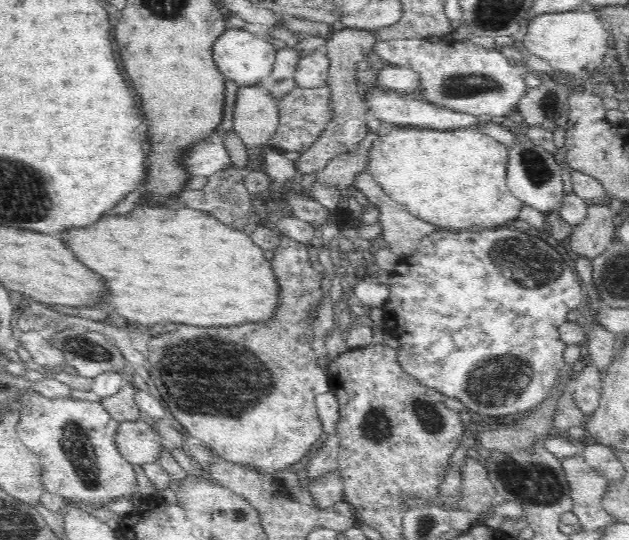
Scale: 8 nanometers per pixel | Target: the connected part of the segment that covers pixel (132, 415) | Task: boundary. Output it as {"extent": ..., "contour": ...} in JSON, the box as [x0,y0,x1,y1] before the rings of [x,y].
{"extent":[100,378,142,424],"contour":[[[128,378],[116,394],[103,398],[100,403],[119,424],[127,421],[138,421],[142,414],[133,399],[136,391],[138,389],[130,383]]]}

